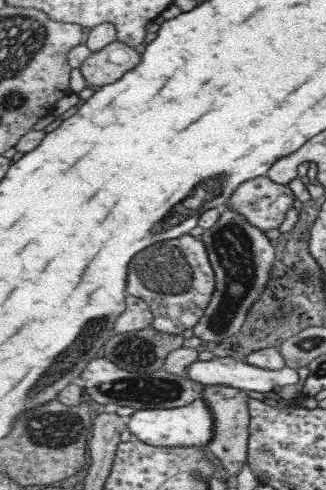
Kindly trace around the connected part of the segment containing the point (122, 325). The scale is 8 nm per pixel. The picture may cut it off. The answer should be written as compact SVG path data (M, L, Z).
M127 295L125 297L126 309L115 319L113 332L126 333L151 327L154 314L149 305L139 297Z

